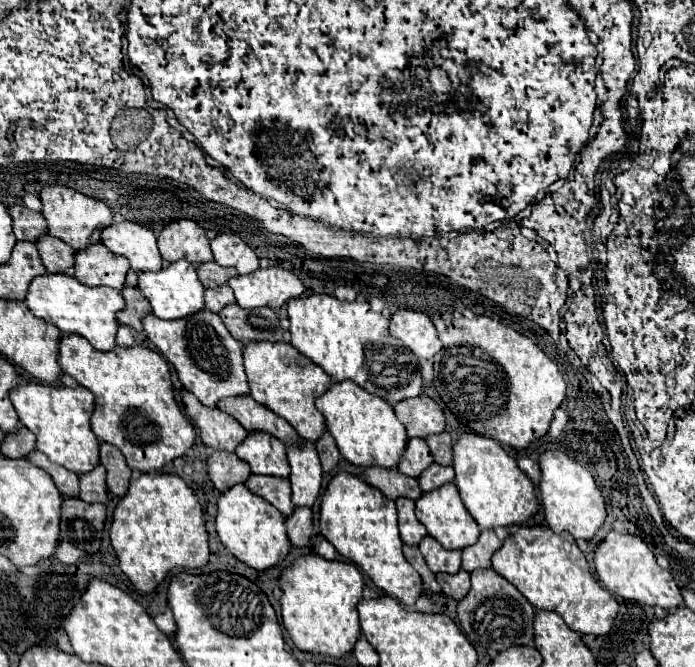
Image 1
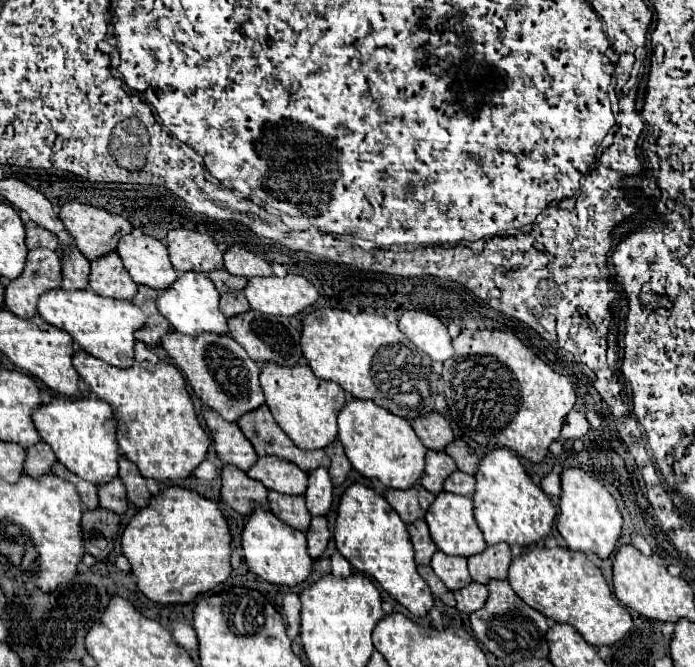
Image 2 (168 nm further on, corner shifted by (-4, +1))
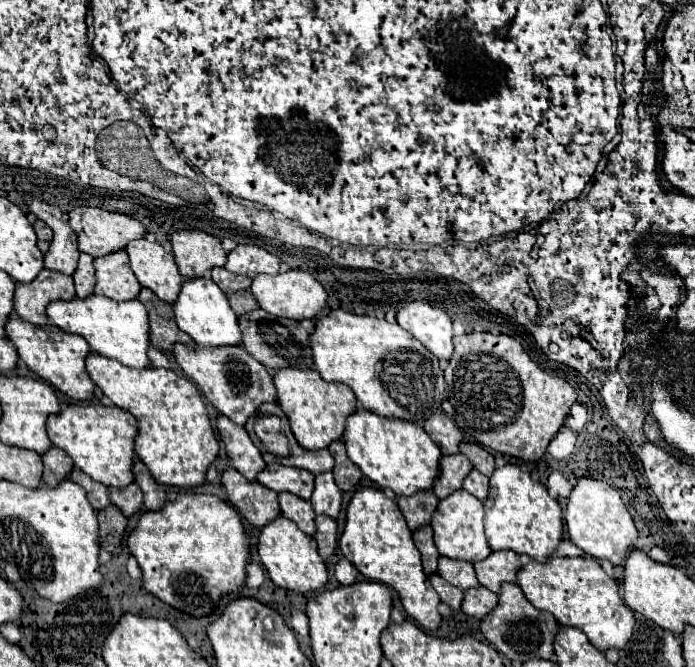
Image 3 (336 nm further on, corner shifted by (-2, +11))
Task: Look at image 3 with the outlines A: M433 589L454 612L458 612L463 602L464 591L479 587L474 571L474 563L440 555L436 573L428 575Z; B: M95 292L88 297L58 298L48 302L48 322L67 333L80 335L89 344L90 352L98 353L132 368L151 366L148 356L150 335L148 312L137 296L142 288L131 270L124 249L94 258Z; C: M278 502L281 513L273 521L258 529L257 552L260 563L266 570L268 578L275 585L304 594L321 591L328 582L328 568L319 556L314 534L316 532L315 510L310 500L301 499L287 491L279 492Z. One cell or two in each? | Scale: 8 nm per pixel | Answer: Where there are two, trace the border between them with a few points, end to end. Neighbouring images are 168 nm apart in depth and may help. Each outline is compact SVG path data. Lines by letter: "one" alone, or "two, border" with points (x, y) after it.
A: two, border (436, 573), (450, 582), (463, 591)
B: two, border (95, 292), (116, 300), (136, 298)
C: two, border (279, 514), (287, 516), (304, 532), (313, 536)

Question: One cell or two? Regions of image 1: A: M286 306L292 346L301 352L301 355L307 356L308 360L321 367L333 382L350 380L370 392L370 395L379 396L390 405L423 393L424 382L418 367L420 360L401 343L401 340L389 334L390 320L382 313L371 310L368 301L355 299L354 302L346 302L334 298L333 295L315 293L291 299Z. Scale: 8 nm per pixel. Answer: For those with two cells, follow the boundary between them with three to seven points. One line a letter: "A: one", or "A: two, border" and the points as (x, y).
A: one

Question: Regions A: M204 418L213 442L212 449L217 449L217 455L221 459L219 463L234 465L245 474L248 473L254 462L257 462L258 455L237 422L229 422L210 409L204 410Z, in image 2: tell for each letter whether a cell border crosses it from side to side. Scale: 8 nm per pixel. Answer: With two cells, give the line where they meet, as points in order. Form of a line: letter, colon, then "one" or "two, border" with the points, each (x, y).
A: one

